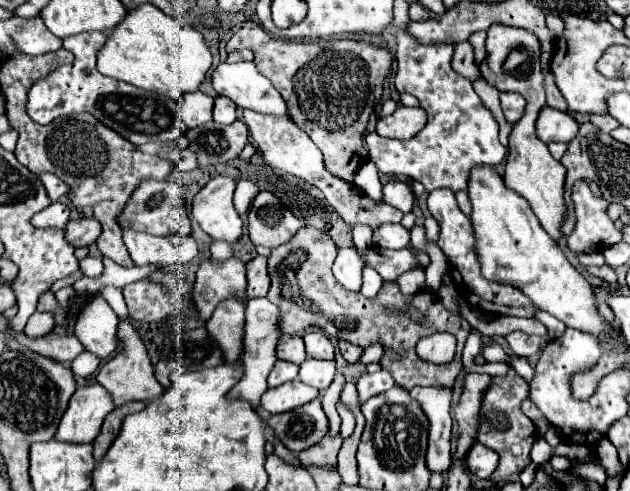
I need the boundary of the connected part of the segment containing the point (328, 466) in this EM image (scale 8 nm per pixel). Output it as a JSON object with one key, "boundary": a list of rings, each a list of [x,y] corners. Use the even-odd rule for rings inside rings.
{"boundary":[[[324,436],[322,444],[316,444],[298,454],[298,460],[304,468],[322,468],[322,470],[336,470],[338,468],[338,450],[342,446],[342,436]]]}

